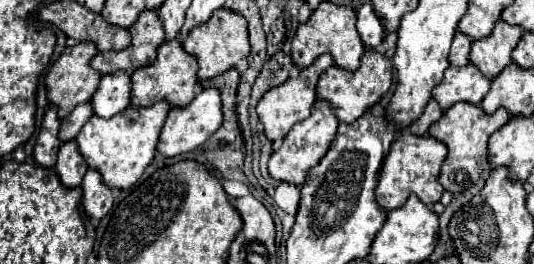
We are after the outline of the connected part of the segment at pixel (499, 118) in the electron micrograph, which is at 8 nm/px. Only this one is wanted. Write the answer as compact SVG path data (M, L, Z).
M458 102L450 110L446 110L438 122L434 122L430 126L428 134L448 146L448 156L446 156L440 176L438 176L438 182L444 186L444 190L450 190L452 194L464 192L476 184L476 180L480 178L482 172L490 170L488 162L486 162L488 138L492 132L502 128L508 120L510 120L510 114L506 112L506 108L498 108L498 112L494 112L494 114L484 114L480 106Z

